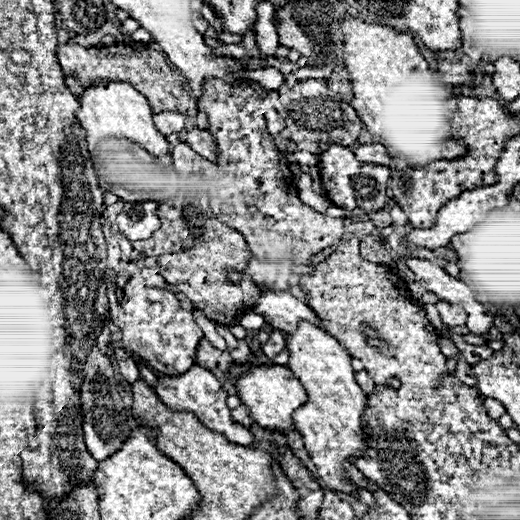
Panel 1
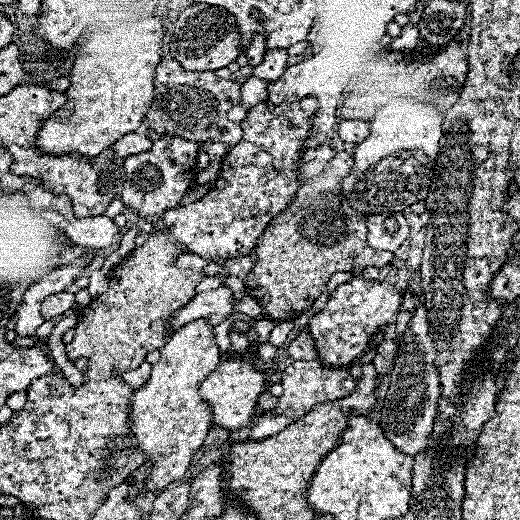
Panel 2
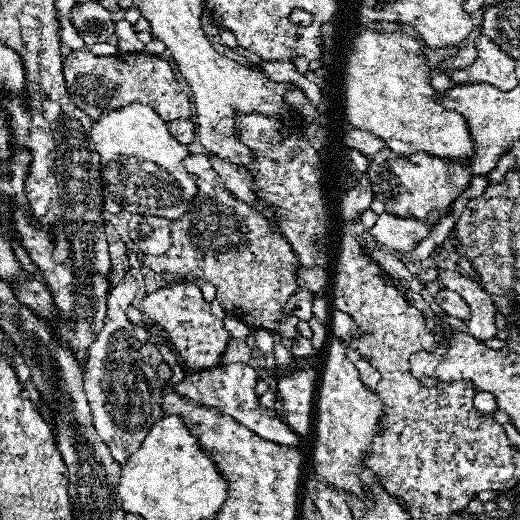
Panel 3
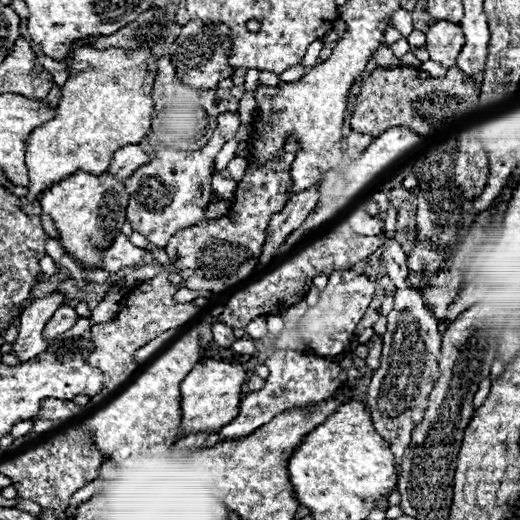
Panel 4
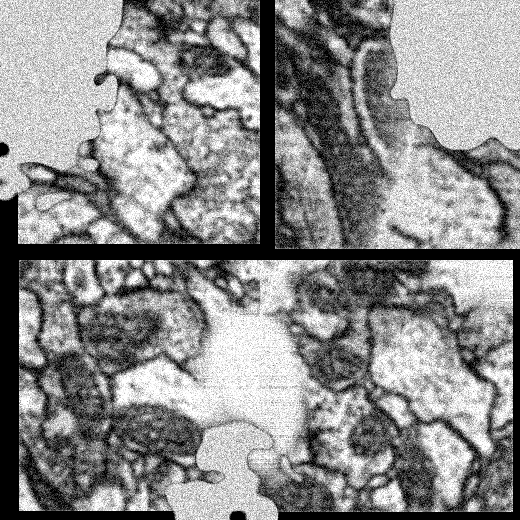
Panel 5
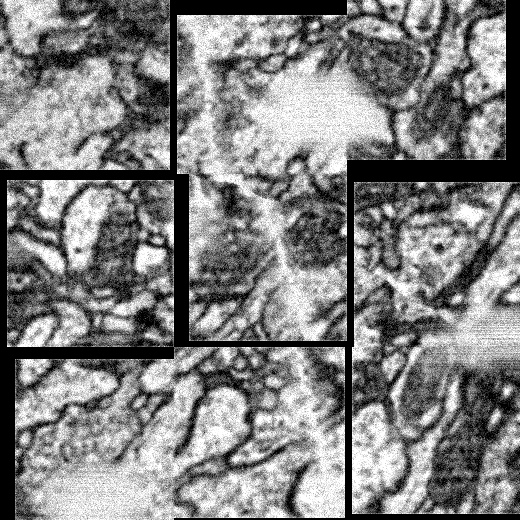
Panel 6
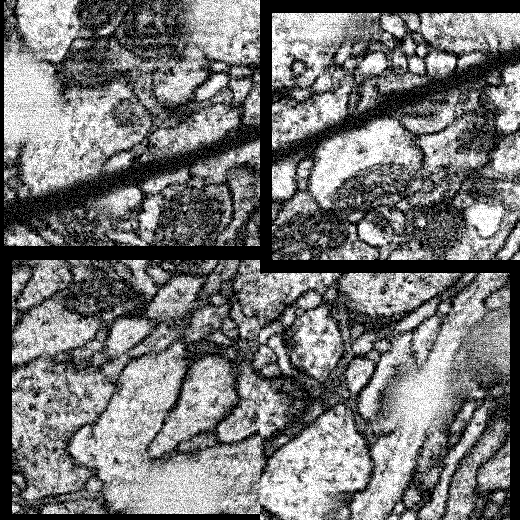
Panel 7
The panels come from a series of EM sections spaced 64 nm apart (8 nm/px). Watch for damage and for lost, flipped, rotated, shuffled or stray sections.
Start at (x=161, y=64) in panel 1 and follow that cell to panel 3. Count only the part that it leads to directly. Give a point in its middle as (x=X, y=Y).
(x=96, y=85)

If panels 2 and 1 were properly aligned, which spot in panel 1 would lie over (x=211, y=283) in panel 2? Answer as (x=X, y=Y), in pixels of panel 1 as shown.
(x=300, y=292)

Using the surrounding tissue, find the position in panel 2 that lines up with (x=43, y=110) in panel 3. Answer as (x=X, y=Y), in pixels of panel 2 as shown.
(x=485, y=109)

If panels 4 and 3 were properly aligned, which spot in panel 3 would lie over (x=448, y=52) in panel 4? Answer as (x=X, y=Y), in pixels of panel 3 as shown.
(x=93, y=33)

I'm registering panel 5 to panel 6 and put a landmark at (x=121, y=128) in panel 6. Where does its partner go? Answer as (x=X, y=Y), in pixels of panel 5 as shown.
(x=374, y=390)

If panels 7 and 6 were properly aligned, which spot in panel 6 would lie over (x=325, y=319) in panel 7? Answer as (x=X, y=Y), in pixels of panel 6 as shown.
(x=360, y=331)

